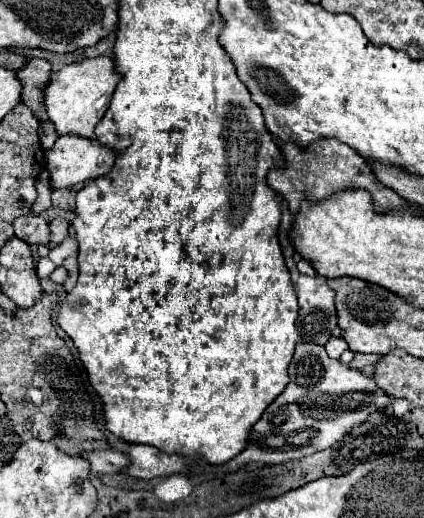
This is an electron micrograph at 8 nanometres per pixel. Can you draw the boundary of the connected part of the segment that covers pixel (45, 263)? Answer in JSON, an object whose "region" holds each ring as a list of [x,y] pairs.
{"region":[[[38,256],[36,272],[38,272],[38,276],[40,276],[40,278],[46,278],[46,276],[50,276],[50,272],[52,272],[54,268],[56,268],[56,266],[54,266],[54,262],[52,262],[48,256]]]}

